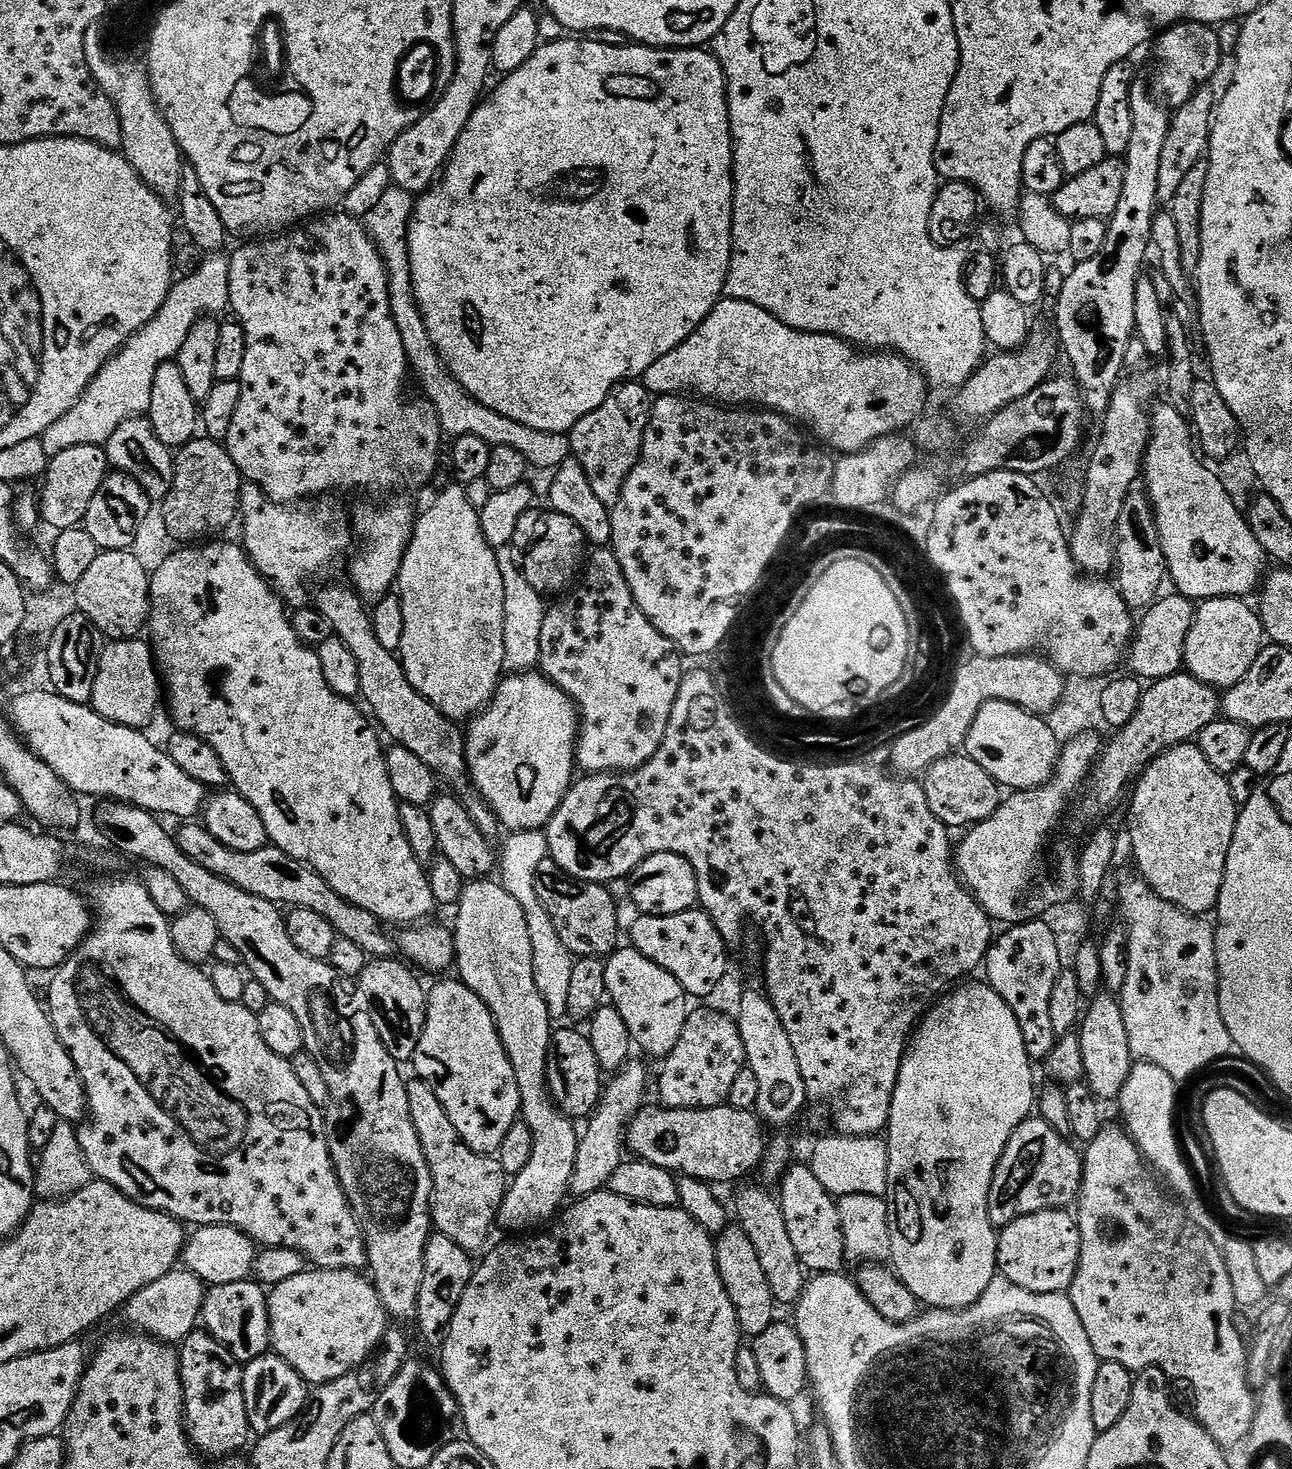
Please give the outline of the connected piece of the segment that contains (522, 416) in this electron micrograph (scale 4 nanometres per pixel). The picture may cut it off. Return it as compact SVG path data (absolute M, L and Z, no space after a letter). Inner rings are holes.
M568 38L568 39L572 39L572 40L556 40L556 41L554 41L554 42L553 42L553 44L548 44L548 42L544 42L544 43L541 43L541 45L540 45L540 47L539 47L539 48L537 48L537 49L536 49L536 52L535 52L535 53L534 53L534 55L532 55L532 56L531 56L531 57L530 57L530 59L529 59L529 60L528 60L528 61L526 61L526 62L525 62L525 63L524 63L524 64L523 64L523 65L522 65L522 67L520 67L520 68L519 68L519 69L518 69L518 70L514 70L514 71L513 71L513 72L509 72L509 73L507 73L507 75L505 75L505 76L504 76L504 77L503 77L503 79L501 79L501 80L504 80L504 81L502 81L502 82L501 82L501 84L500 84L500 85L498 85L498 86L497 86L497 88L496 88L496 89L494 89L494 90L493 90L493 92L492 92L492 97L490 97L490 96L491 96L491 92L490 92L490 95L489 95L489 96L488 96L488 97L487 97L487 98L484 98L484 99L481 99L481 101L480 101L480 103L479 103L479 104L477 104L477 106L476 106L476 109L475 109L475 110L474 110L474 114L473 114L473 115L472 115L472 117L471 117L471 118L470 118L470 122L469 122L469 123L468 123L468 125L467 125L467 126L466 126L466 130L462 130L462 134L461 134L461 135L460 135L460 137L459 137L459 138L458 138L458 142L457 142L457 143L456 143L456 148L455 148L455 150L453 150L453 151L452 151L452 155L451 155L451 157L450 157L450 159L449 159L449 161L448 161L448 163L447 163L447 165L446 165L446 167L445 167L445 169L444 169L444 171L443 171L443 173L442 173L442 175L441 175L441 176L440 176L440 177L439 177L439 180L438 180L438 182L437 182L437 183L435 183L435 184L433 184L433 185L432 185L432 187L431 187L431 188L429 188L429 189L428 189L428 191L427 191L427 192L425 192L425 193L423 193L423 195L421 195L421 196L420 196L420 197L419 197L419 199L417 199L417 201L416 201L416 208L415 208L415 210L414 210L414 211L413 211L413 212L412 212L412 221L411 221L411 222L410 222L410 226L409 226L409 227L408 227L408 245L409 245L409 246L410 246L410 270L411 270L411 271L412 271L412 277L413 277L413 278L414 278L414 294L415 294L415 295L416 295L416 305L417 305L417 306L419 306L419 308L420 308L420 313L421 313L421 314L422 314L422 318L423 318L423 319L424 319L424 321L425 321L425 322L426 322L426 330L427 330L427 331L428 331L428 333L429 333L429 334L430 334L430 342L431 342L431 343L432 343L432 345L433 345L433 346L435 346L435 348L436 348L436 353L438 353L438 355L439 355L439 356L441 356L441 358L443 358L443 359L444 359L444 365L445 365L445 366L446 366L446 367L448 367L448 370L449 370L449 372L451 372L451 374L452 374L452 376L453 376L453 377L454 377L454 378L455 378L455 380L457 380L457 381L458 381L458 383L460 383L460 385L462 385L462 386L463 386L463 387L464 387L464 388L465 388L465 390L466 390L466 391L468 391L468 392L469 392L469 394L471 394L471 396L473 396L473 397L474 397L474 399L475 399L475 400L477 400L477 401L478 401L478 403L480 403L480 404L481 404L481 405L482 405L482 406L486 406L486 407L487 407L487 408L489 408L489 409L490 409L490 410L498 410L498 414L506 414L506 418L514 418L514 422L522 422L522 423L523 423L523 424L525 424L525 425L526 425L526 426L534 426L534 430L546 430L546 431L547 431L547 432L563 432L563 433L565 433L565 434L568 434L568 433L571 433L571 430L572 430L572 427L573 427L573 426L574 426L574 425L575 425L575 424L576 424L576 423L577 423L577 422L579 422L579 420L581 420L581 419L582 419L582 418L586 418L586 414L590 414L590 413L591 413L591 412L593 412L593 411L594 411L594 410L598 410L598 406L602 406L602 402L606 402L606 398L607 398L607 397L608 397L608 395L610 395L610 394L611 394L611 393L612 393L612 390L613 390L613 388L615 388L615 387L616 387L616 385L617 385L617 384L619 384L619 383L621 383L621 382L628 382L628 381L631 381L631 380L632 380L632 379L633 379L633 378L640 378L640 377L643 377L643 375L644 375L644 371L646 371L646 370L647 370L647 368L649 368L649 367L650 367L650 366L654 366L654 362L658 362L658 361L659 361L659 360L660 360L660 359L662 359L662 357L663 357L663 356L665 356L665 355L666 355L666 354L670 354L670 350L674 350L674 349L675 349L675 348L676 348L676 347L678 347L678 346L679 346L679 344L680 344L680 343L682 343L682 342L683 342L683 341L684 341L684 340L685 340L685 339L686 339L686 338L687 338L687 336L689 336L689 334L691 334L691 333L692 333L692 332L693 332L693 330L695 330L695 329L696 329L696 328L697 328L697 326L698 326L698 325L699 325L699 324L701 324L701 323L702 323L702 321L703 321L703 320L705 320L705 318L706 318L706 317L707 317L707 316L709 316L709 314L711 314L711 313L712 313L712 311L713 311L713 310L714 310L714 306L715 306L715 305L716 305L716 304L719 304L719 303L720 303L720 301L721 301L721 299L722 299L722 297L723 297L723 296L724 296L724 295L725 295L725 290L724 290L724 283L725 283L725 282L726 282L726 278L727 278L727 277L728 277L728 271L729 271L729 270L730 270L730 262L731 262L731 261L732 261L732 211L733 211L733 210L734 210L734 190L735 190L735 189L736 189L736 185L735 185L735 184L733 184L733 183L732 183L732 127L731 127L731 126L730 126L730 114L729 114L729 113L728 113L728 87L727 87L727 86L726 86L726 78L725 78L725 77L724 77L724 71L723 71L723 70L722 70L722 66L721 66L721 65L720 65L720 60L719 60L719 59L718 59L718 57L717 57L717 56L716 56L716 53L715 53L715 51L712 51L712 50L709 50L709 49L708 49L708 48L707 48L707 47L704 47L704 46L701 46L701 47L698 47L698 48L657 48L657 47L655 47L655 46L645 46L645 45L642 45L642 44L637 44L637 43L635 43L635 42L632 42L632 43L629 43L629 44L628 44L628 45L627 45L627 46L628 46L628 47L629 47L629 48L619 48L619 46L618 46L618 45L616 45L616 44L603 44L603 42L602 42L602 41L600 41L600 40L603 40L603 39L600 39L600 38Z

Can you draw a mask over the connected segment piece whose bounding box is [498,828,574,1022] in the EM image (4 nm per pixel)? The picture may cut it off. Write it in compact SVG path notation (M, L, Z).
M535 828L521 832L509 831L507 835L503 837L504 849L501 847L498 852L498 880L504 885L506 894L510 894L514 902L522 906L522 914L526 914L526 930L530 930L530 950L534 950L534 982L538 982L538 994L542 994L553 1021L560 1022L568 1014L566 1001L574 957L566 950L566 946L562 946L562 938L558 938L558 930L554 930L554 922L550 922L550 914L546 914L542 898L538 898L538 886L534 886L538 866L549 859L548 833Z

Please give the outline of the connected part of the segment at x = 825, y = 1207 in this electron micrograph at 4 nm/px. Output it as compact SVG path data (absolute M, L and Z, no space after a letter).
M805 1163L789 1165L781 1177L778 1196L786 1230L789 1231L794 1250L797 1251L804 1268L815 1275L841 1273L847 1256L845 1238L842 1237L841 1219L838 1217L837 1201L814 1176L811 1167Z

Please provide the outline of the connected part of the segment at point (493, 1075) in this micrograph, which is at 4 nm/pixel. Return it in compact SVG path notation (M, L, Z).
M459 979L444 980L430 988L426 1026L410 1064L416 1067L415 1075L424 1080L434 1094L438 1094L438 1102L442 1102L442 1110L446 1110L446 1118L454 1122L454 1130L458 1130L462 1142L481 1154L499 1153L506 1133L520 1116L518 1082L514 1082L514 1066L510 1066L510 1058L502 1046L502 1038L490 1010L482 998L478 998L478 994L460 983Z

